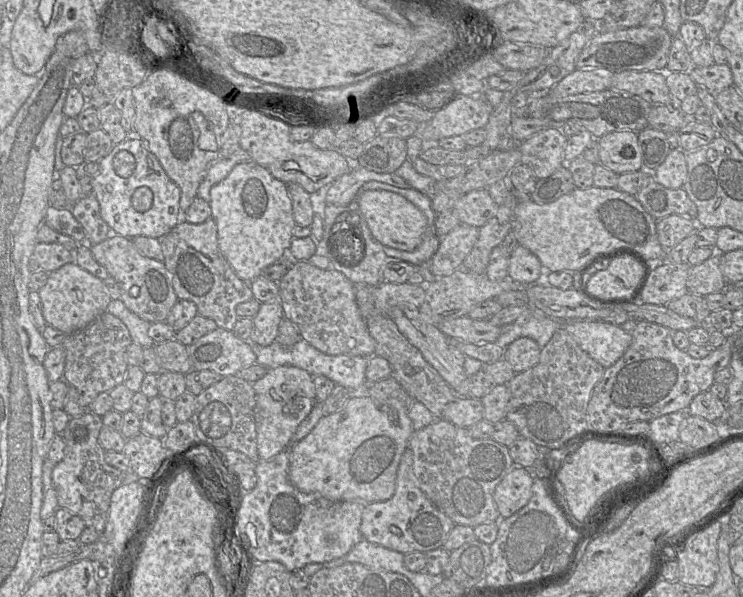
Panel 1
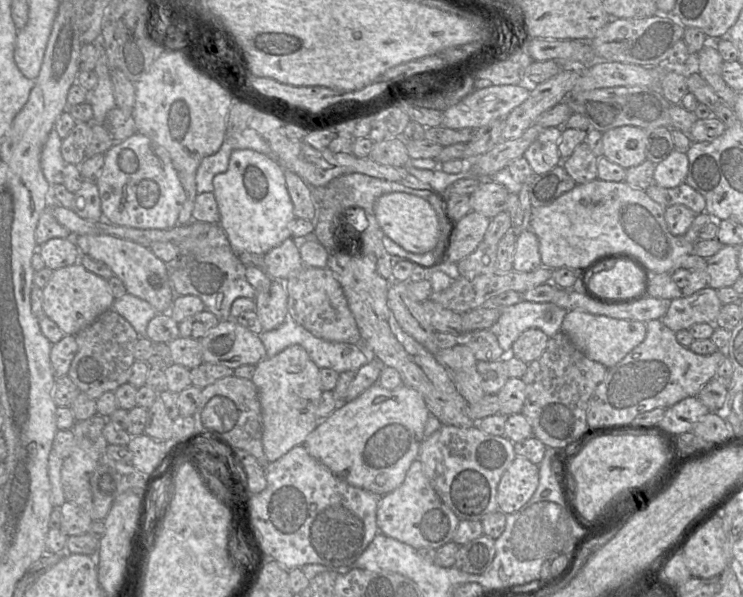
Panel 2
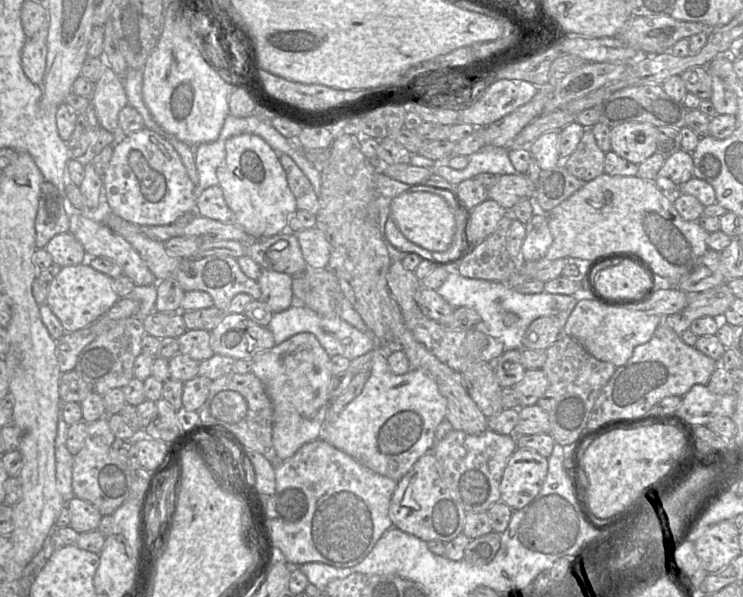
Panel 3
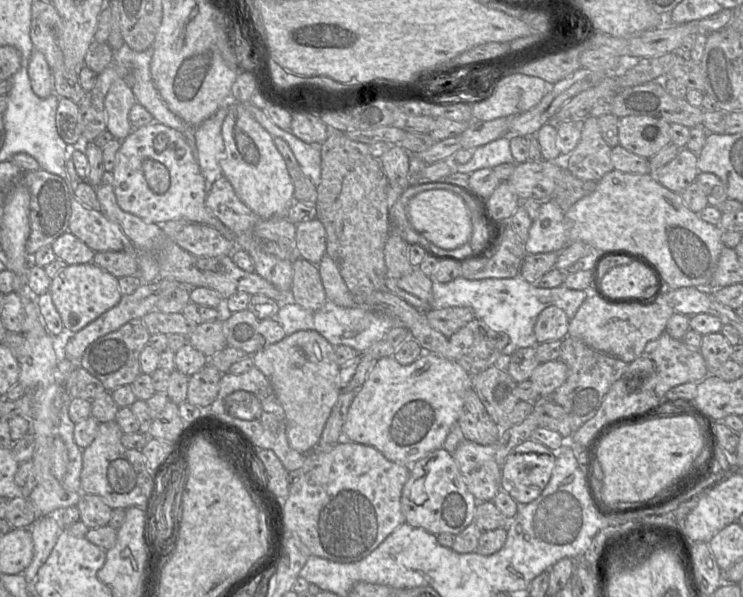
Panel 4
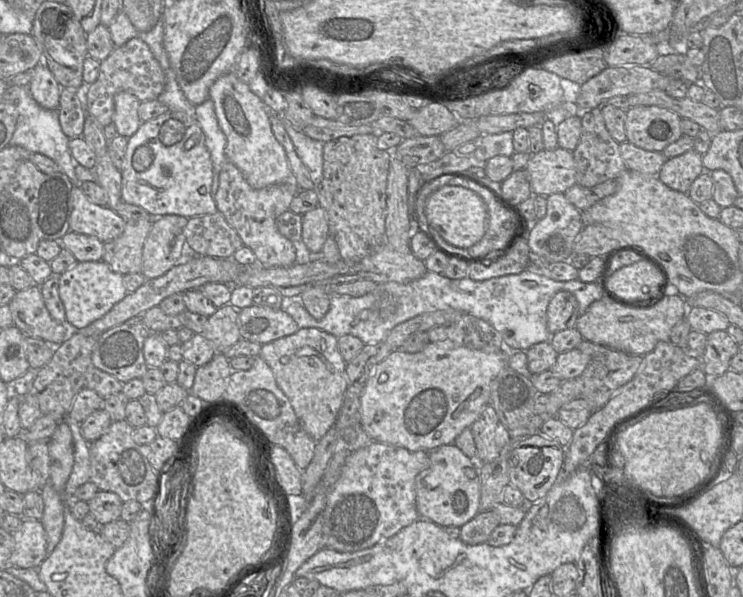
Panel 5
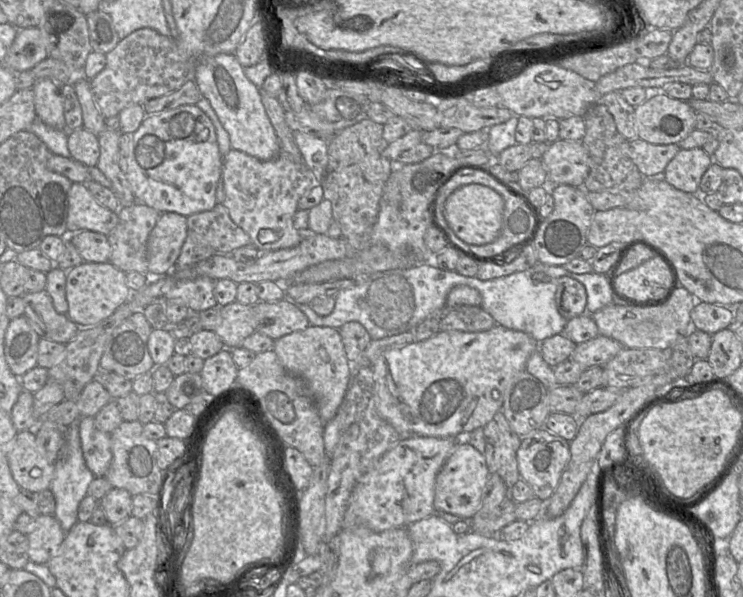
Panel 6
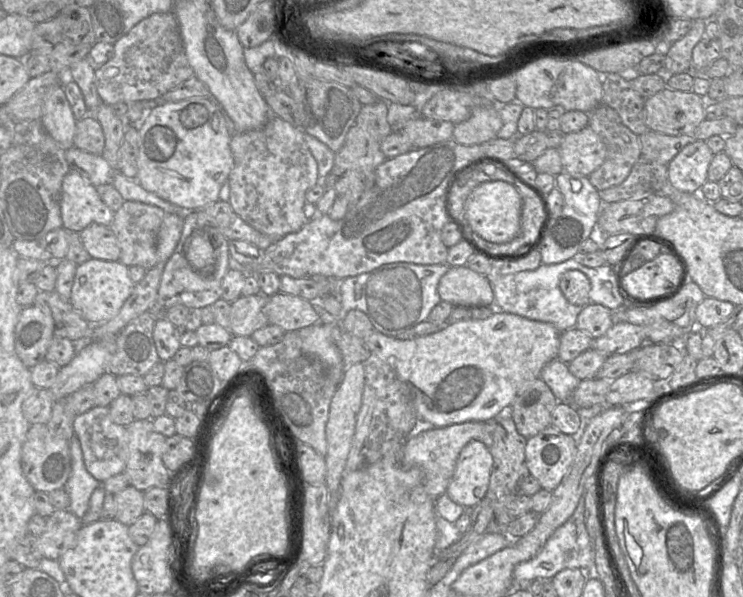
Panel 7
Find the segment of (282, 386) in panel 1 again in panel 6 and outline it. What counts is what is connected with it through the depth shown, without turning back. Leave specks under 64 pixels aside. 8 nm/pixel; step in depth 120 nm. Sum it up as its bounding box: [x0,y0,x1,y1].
[273,325,353,426]

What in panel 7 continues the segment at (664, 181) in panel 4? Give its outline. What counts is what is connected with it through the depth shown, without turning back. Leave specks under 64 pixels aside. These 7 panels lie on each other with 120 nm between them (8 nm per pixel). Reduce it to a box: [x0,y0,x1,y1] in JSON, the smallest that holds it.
[667,140,713,194]

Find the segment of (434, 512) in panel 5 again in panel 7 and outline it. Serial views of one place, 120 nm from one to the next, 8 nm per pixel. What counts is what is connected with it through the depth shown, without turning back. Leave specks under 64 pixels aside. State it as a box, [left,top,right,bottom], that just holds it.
[447,440,493,509]

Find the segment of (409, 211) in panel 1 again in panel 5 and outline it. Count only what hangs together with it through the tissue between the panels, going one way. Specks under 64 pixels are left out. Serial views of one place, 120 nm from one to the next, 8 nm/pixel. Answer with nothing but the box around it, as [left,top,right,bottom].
[425,186,487,249]

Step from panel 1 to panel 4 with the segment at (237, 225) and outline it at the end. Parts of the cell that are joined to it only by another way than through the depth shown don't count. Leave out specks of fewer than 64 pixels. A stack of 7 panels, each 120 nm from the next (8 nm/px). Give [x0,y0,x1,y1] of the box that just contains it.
[222,105,295,220]

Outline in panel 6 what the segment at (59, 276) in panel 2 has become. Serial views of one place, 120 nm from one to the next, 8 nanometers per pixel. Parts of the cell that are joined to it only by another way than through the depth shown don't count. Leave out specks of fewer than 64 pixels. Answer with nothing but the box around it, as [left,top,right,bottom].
[66,261,132,328]

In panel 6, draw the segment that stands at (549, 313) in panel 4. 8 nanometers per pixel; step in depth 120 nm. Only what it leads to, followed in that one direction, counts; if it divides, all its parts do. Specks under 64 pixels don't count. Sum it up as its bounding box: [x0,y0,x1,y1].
[555,276,587,320]

